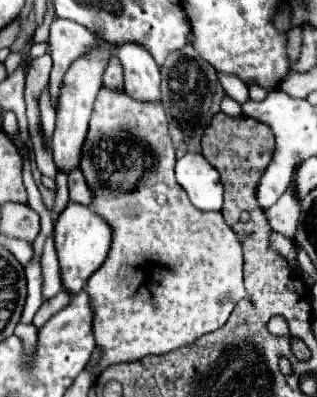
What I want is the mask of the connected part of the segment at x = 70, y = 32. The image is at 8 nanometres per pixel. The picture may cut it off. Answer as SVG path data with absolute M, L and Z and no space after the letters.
M53 20L49 28L49 54L53 58L51 70L51 106L57 108L59 88L63 84L63 76L73 64L73 60L87 56L93 48L97 48L95 36L77 22L71 20Z

